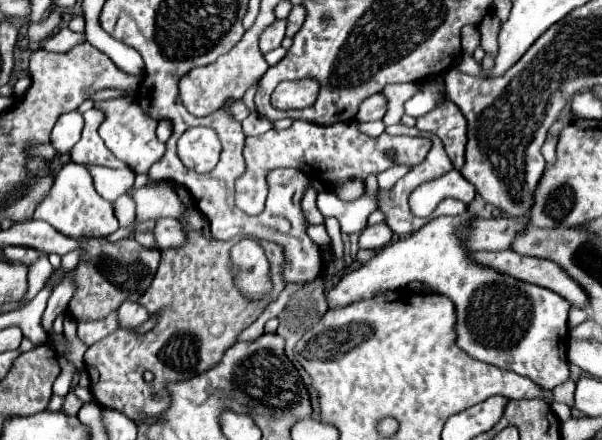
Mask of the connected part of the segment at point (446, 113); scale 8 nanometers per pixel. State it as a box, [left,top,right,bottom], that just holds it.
[416,99,466,169]

